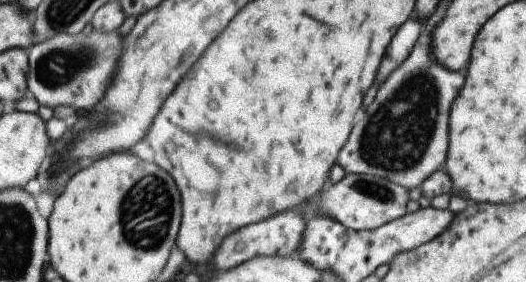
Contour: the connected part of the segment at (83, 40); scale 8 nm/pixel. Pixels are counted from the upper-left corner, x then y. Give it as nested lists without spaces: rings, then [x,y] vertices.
[[[94,26],[91,32],[86,30],[80,35],[58,33],[52,39],[38,42],[28,52],[30,61],[29,95],[32,95],[40,106],[46,105],[56,108],[62,104],[62,106],[73,106],[78,112],[90,110],[106,96],[106,92],[114,80],[114,74],[118,70],[118,62],[120,62],[122,52],[124,52],[124,35],[118,31],[98,32]]]

